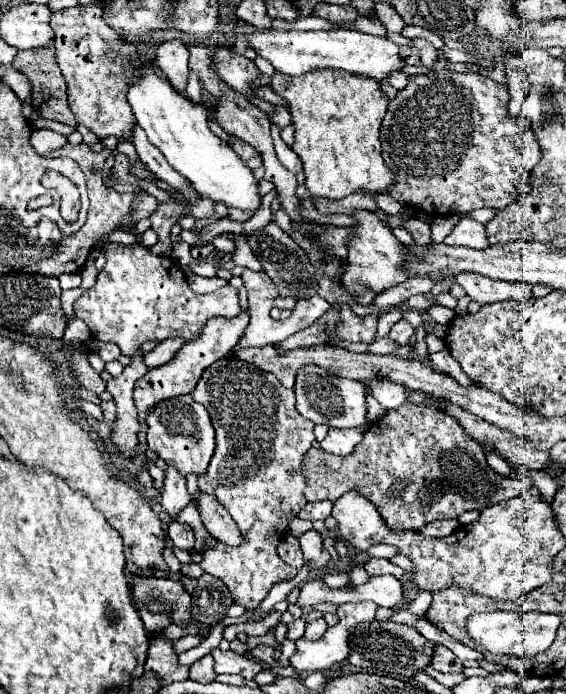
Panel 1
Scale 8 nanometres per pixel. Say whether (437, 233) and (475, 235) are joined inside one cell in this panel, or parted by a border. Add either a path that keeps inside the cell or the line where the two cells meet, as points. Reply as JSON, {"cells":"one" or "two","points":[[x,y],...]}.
{"cells":"two","points":[[443,242],[443,240],[452,232],[452,229],[454,229],[454,227],[463,219],[463,216]]}

